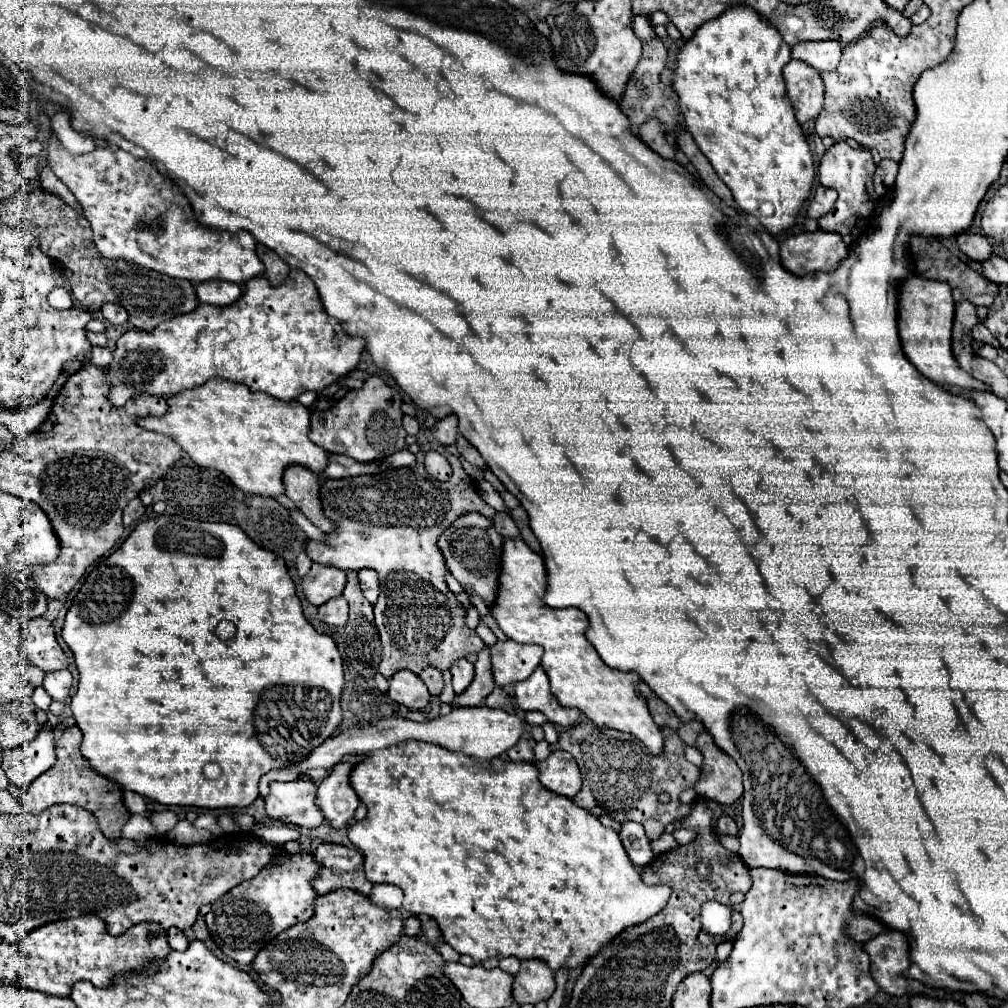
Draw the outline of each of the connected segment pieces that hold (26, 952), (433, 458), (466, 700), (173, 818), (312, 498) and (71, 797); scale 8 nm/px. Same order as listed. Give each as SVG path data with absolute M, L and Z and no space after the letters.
M77 917L43 925L19 943L21 967L19 985L35 989L55 997L67 997L77 979L89 979L95 987L109 987L113 977L127 975L131 971L147 971L153 975L157 967L151 963L155 957L171 953L167 945L167 933L155 923L137 923L127 933L113 937L107 933L105 923L99 917Z
M427 451L427 455L425 455L425 469L427 469L427 473L431 477L435 477L439 481L447 481L451 477L449 461L437 451Z
M483 647L479 651L479 659L475 663L475 679L469 685L469 689L461 695L455 695L451 701L453 707L477 707L483 703L483 699L493 691L495 681L491 677L491 655L489 647Z
M161 811L151 815L151 823L159 833L169 833L177 825L177 815L173 811Z
M291 465L285 475L285 495L299 507L299 511L323 533L335 531L335 523L325 517L319 499L319 477L301 465Z
M77 725L65 727L61 739L55 743L57 763L53 765L53 769L49 769L41 777L37 777L25 789L25 793L21 793L19 803L29 813L33 813L33 815L37 815L37 813L41 813L47 807L57 805L57 803L73 803L73 805L79 805L79 807L91 811L97 817L97 823L99 823L99 829L103 831L103 835L107 835L109 839L117 841L117 839L121 839L123 825L131 817L131 813L123 805L123 789L115 781L111 781L111 779L103 777L101 773L97 773L95 769L91 769L89 761L81 757L79 743L81 743L81 729Z

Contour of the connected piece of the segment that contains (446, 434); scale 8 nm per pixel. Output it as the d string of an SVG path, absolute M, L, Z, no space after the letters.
M447 415L445 419L439 419L431 427L431 433L433 433L433 437L441 445L455 445L455 437L457 437L457 417L455 415Z

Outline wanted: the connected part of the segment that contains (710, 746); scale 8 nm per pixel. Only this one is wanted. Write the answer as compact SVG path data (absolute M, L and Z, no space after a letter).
M707 731L697 737L697 749L703 753L705 765L695 783L695 791L705 799L715 799L723 805L735 803L743 793L741 769L737 763L715 745Z

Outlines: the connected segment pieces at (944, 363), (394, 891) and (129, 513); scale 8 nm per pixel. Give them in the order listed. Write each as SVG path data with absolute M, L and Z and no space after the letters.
M909 275L901 285L899 295L899 337L907 359L923 373L927 379L939 385L957 385L963 389L973 389L975 379L959 369L951 349L955 301L951 297L951 287L943 281L931 281L917 275Z
M381 883L381 885L373 885L373 891L369 897L371 897L371 901L375 901L375 905L391 911L391 909L401 907L403 891L391 883Z
M135 497L135 499L123 509L123 523L129 527L129 525L133 525L135 521L139 521L143 513L145 513L145 507L141 505L139 497Z

